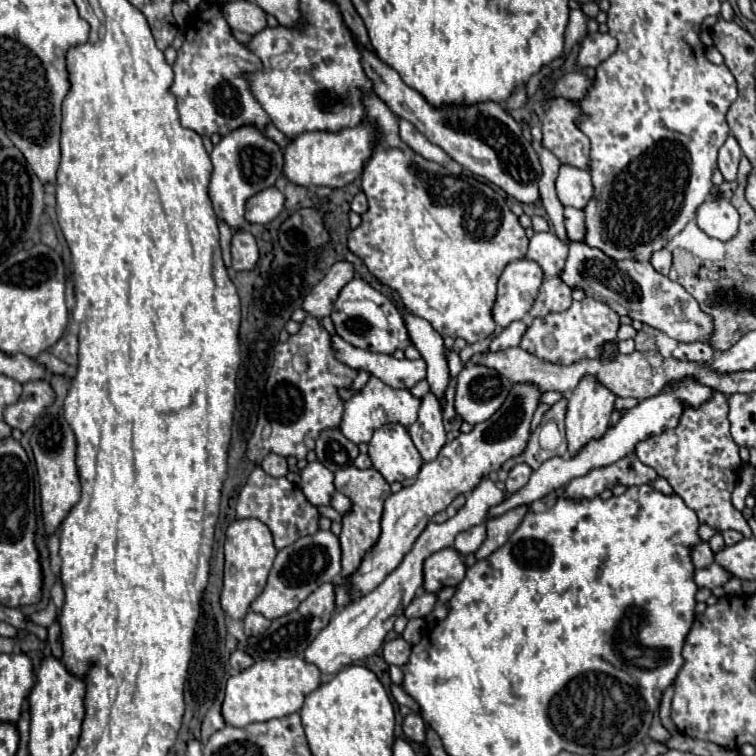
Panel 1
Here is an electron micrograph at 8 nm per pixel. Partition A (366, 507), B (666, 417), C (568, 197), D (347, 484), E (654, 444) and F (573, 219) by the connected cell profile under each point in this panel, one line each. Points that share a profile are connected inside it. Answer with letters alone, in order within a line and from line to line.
A D
B
C
E
F

